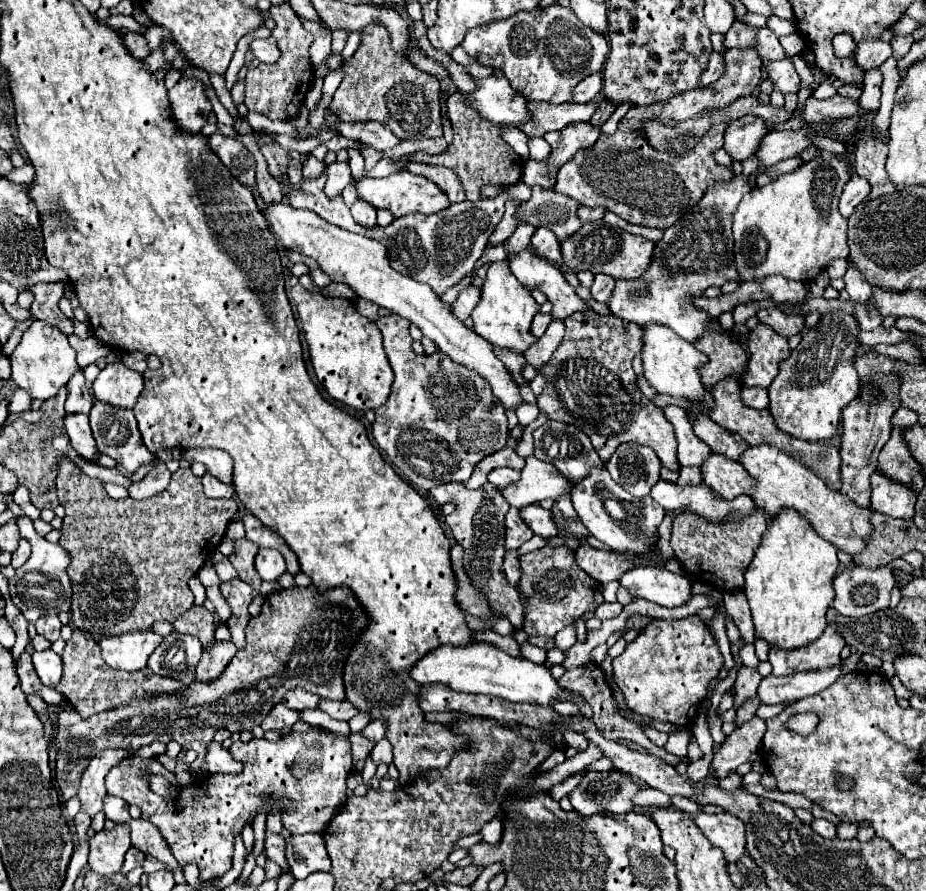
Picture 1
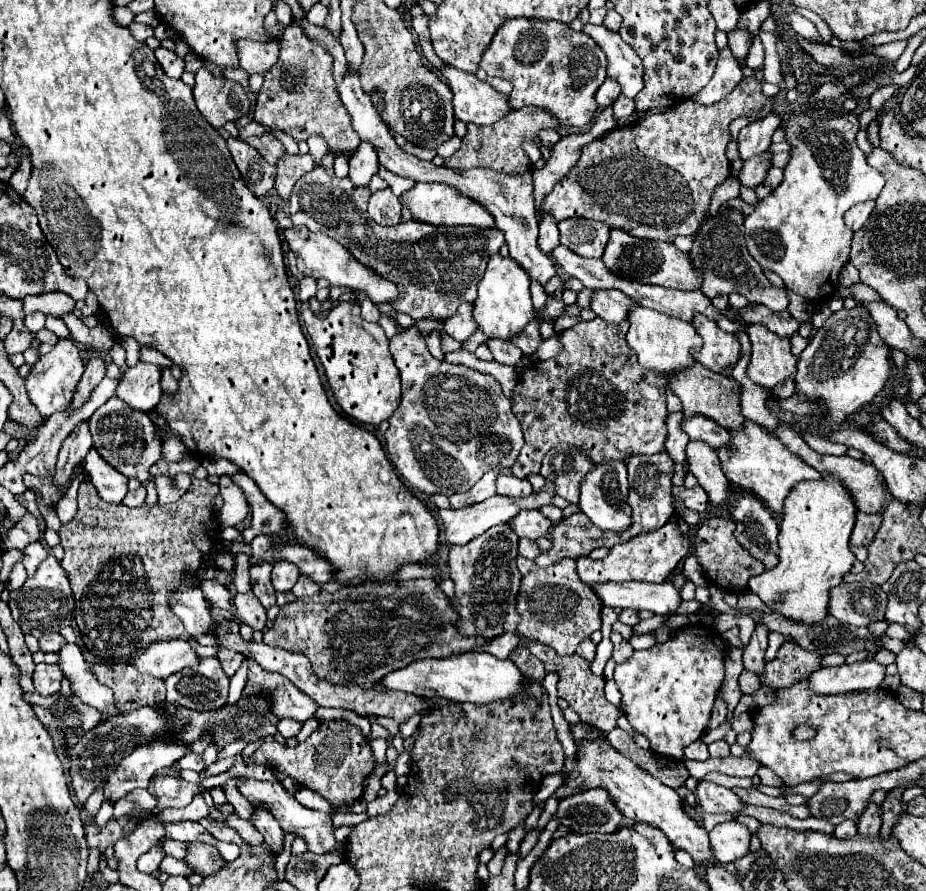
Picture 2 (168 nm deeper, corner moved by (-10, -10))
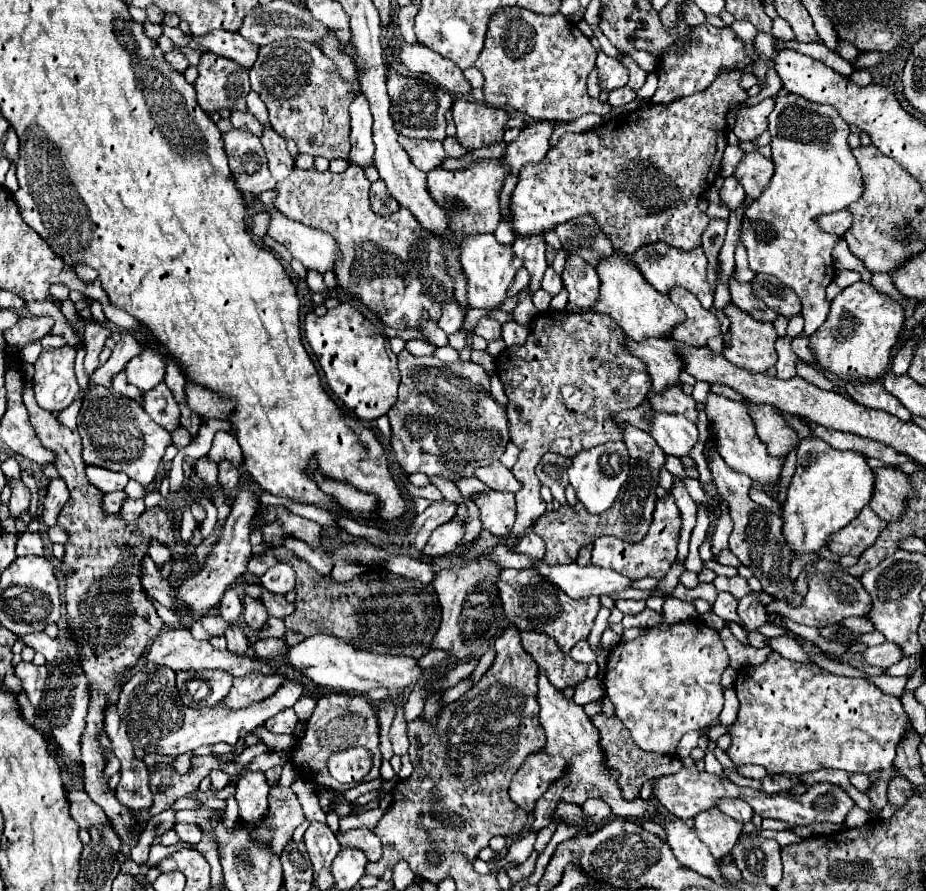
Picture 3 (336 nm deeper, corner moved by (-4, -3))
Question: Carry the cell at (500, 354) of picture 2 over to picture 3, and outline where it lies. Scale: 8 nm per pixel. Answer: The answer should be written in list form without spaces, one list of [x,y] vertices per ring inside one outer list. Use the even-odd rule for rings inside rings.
[[[485,316],[485,318],[481,318],[481,320],[477,322],[477,326],[473,328],[473,332],[475,332],[477,336],[485,338],[487,342],[491,342],[491,340],[501,338],[501,324],[499,324],[497,320]]]

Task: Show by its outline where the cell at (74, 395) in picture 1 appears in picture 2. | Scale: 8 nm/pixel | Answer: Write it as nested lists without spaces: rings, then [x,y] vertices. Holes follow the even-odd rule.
[[[85,419],[85,423],[79,423],[73,433],[65,439],[61,451],[59,451],[59,459],[57,459],[57,471],[53,475],[53,481],[57,485],[65,485],[67,479],[73,475],[73,467],[77,463],[81,463],[87,455],[87,451],[91,449],[91,435],[89,435],[89,421]]]

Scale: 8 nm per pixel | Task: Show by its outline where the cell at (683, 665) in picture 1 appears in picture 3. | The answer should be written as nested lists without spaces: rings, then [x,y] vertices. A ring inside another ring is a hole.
[[[685,620],[675,624],[659,622],[651,628],[645,628],[643,636],[631,642],[619,642],[609,652],[605,694],[615,706],[615,716],[625,724],[639,748],[655,754],[675,754],[683,734],[701,730],[719,718],[723,710],[723,688],[719,682],[727,666],[729,656],[717,630],[705,626],[701,620]]]

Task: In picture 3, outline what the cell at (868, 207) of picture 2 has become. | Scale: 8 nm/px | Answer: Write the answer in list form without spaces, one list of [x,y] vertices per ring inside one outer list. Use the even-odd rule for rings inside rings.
[[[839,210],[839,212],[833,212],[833,214],[823,214],[819,216],[819,228],[823,228],[823,232],[829,232],[829,234],[835,234],[835,236],[843,236],[849,226],[851,226],[851,212],[849,210]]]

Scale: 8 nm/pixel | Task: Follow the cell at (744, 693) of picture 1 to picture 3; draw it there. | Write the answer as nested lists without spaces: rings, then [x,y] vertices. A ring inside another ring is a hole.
[[[747,594],[739,600],[737,614],[741,616],[747,630],[757,630],[767,622],[767,610],[755,594]]]

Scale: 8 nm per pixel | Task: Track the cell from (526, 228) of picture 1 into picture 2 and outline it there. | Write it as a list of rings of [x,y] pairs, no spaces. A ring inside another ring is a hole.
[[[545,215],[545,219],[539,219],[539,239],[537,239],[537,243],[539,243],[543,253],[551,253],[559,245],[557,223],[553,223],[553,219],[549,219],[549,215]]]

